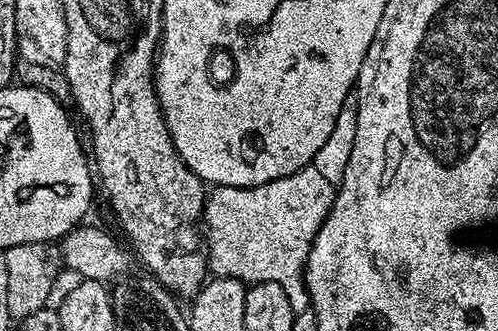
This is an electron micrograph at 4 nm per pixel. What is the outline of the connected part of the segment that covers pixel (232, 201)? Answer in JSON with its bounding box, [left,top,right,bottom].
[202,164,337,313]

